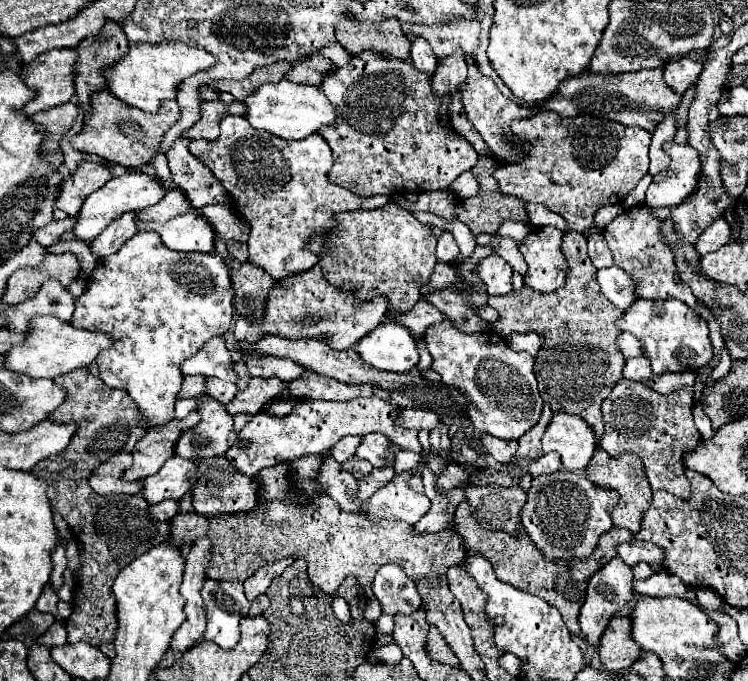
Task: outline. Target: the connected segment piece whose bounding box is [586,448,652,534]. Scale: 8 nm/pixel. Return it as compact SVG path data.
M598 448L594 452L594 458L590 460L586 472L588 472L588 480L592 480L594 484L620 492L620 504L612 512L612 524L616 528L626 528L632 534L640 532L642 516L650 508L650 502L652 502L652 490L650 490L650 484L646 480L646 474L644 474L644 468L642 468L642 462L638 460L638 456L626 454L626 456L618 456L614 460L610 460L610 456L606 456L606 452L602 452L602 448Z

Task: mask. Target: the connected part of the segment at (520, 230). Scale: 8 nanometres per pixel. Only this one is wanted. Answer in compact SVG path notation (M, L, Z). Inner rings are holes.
M508 220L508 222L504 222L502 226L500 226L500 230L498 230L498 238L500 236L510 236L510 238L514 238L516 242L518 240L522 240L526 234L530 234L530 224L528 222L512 222L512 220Z

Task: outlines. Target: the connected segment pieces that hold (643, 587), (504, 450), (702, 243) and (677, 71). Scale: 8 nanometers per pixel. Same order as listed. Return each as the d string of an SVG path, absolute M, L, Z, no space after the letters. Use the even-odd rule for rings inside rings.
M658 572L652 574L648 580L634 580L634 592L646 594L646 596L676 596L682 600L696 600L696 590L686 588L682 580L670 572Z
M478 434L478 440L492 454L492 458L496 462L500 462L500 464L506 464L510 460L510 456L514 456L514 452L518 448L516 440L502 440L502 438L494 438L490 434Z
M722 218L722 220L716 220L710 228L706 228L704 234L699 236L696 249L701 256L704 256L710 252L720 250L730 240L732 240L730 224Z
M678 58L674 62L668 62L664 68L664 80L670 84L670 88L684 96L684 92L698 80L704 66L692 58Z

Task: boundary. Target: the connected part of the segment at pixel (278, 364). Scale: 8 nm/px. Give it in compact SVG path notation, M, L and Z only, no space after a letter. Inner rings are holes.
M250 356L250 360L244 360L252 376L262 376L262 378L278 378L284 382L292 382L300 378L306 368L300 364L294 364L288 358L270 358L270 356Z

